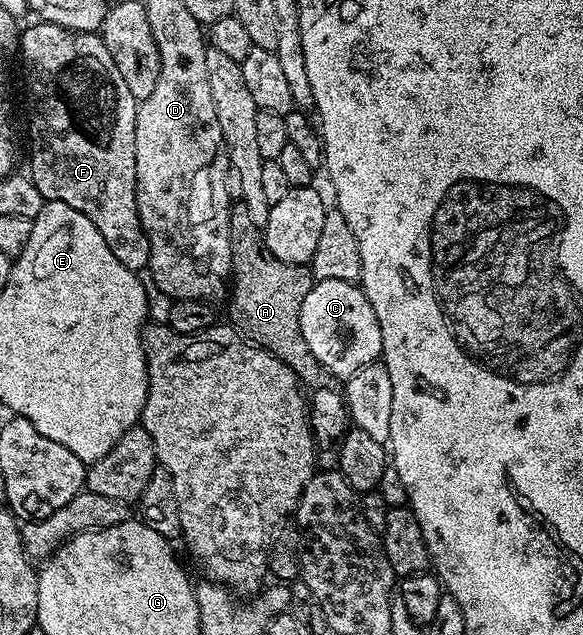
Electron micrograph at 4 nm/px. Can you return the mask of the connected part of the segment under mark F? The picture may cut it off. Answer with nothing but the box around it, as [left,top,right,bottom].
[18,22,149,273]

